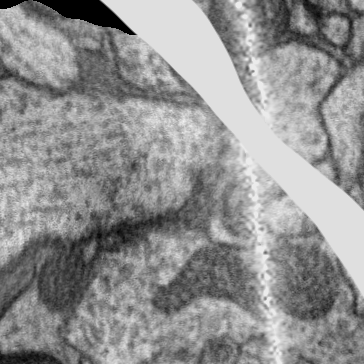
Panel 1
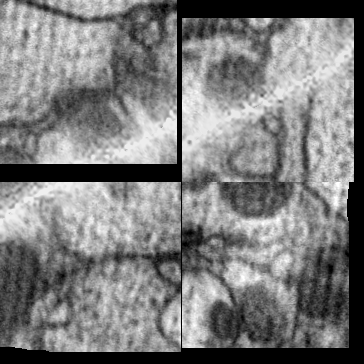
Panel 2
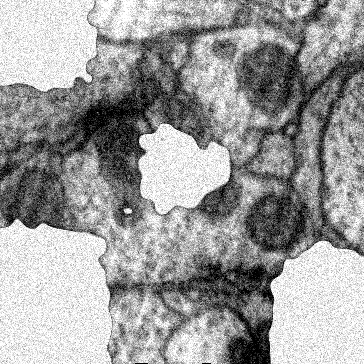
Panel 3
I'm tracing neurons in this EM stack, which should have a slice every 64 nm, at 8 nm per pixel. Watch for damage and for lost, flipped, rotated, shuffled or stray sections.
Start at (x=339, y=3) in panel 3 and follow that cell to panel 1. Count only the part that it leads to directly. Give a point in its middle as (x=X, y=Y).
(x=345, y=110)

